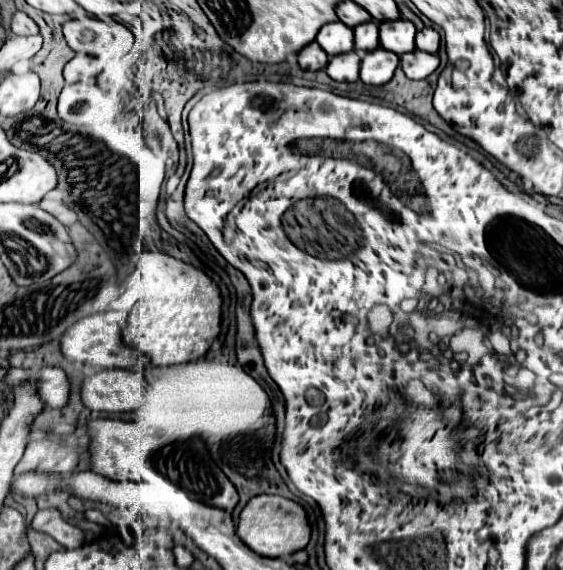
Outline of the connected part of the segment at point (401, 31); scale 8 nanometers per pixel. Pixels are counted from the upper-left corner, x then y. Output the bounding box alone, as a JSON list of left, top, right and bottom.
[379,18,415,54]

